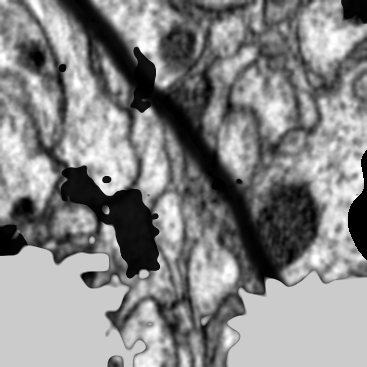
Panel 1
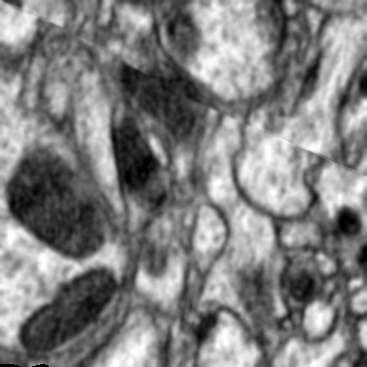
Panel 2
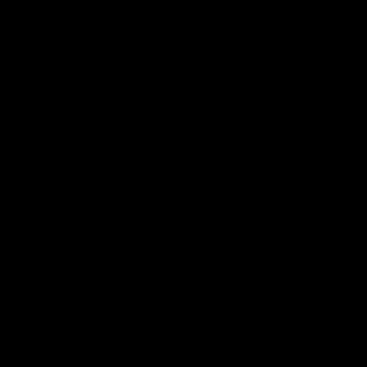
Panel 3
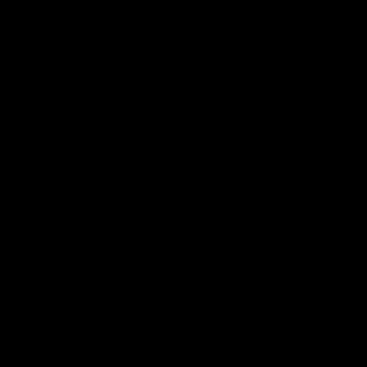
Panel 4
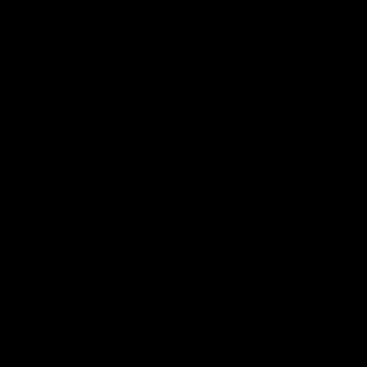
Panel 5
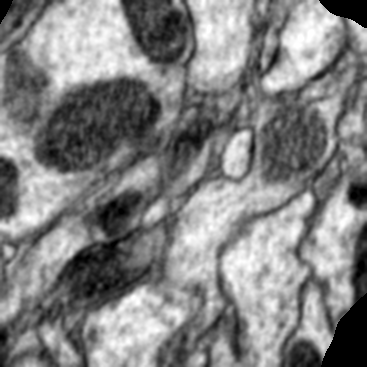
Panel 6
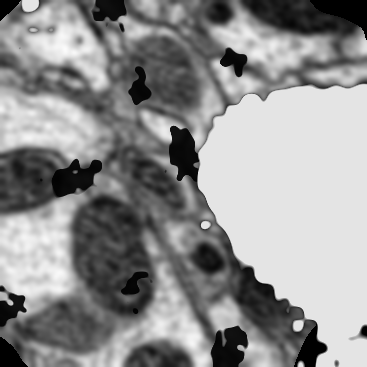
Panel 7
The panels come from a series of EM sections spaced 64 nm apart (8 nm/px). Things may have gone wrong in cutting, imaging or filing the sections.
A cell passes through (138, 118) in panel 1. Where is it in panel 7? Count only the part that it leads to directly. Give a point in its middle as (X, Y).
(161, 70)

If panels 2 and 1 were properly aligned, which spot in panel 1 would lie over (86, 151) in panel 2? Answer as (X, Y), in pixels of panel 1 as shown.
(243, 174)

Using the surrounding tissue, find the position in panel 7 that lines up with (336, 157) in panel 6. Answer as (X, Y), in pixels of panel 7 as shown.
(181, 28)

